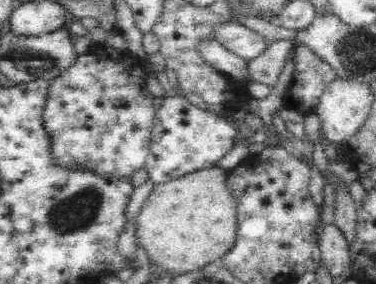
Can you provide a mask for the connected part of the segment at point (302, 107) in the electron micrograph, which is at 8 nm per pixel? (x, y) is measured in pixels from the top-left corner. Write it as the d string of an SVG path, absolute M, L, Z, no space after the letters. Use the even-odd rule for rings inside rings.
M295 44L294 52L295 69L283 97L283 107L307 114L318 105L322 92L335 80L336 72L304 44Z

